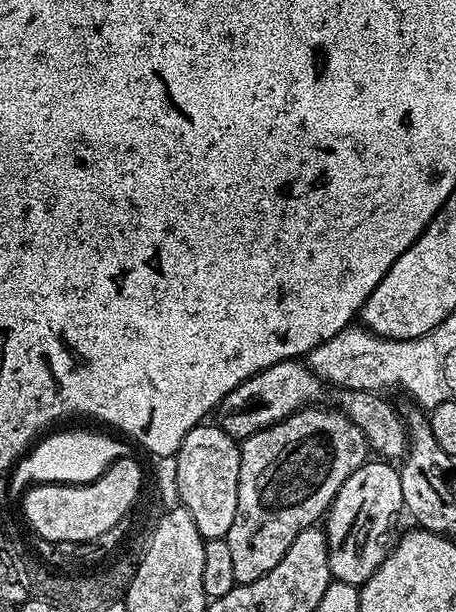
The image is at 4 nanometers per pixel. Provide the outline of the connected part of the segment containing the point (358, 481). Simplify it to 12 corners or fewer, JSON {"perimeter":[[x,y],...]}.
{"perimeter":[[368,459],[324,514],[330,576],[361,587],[392,548],[400,475]]}

